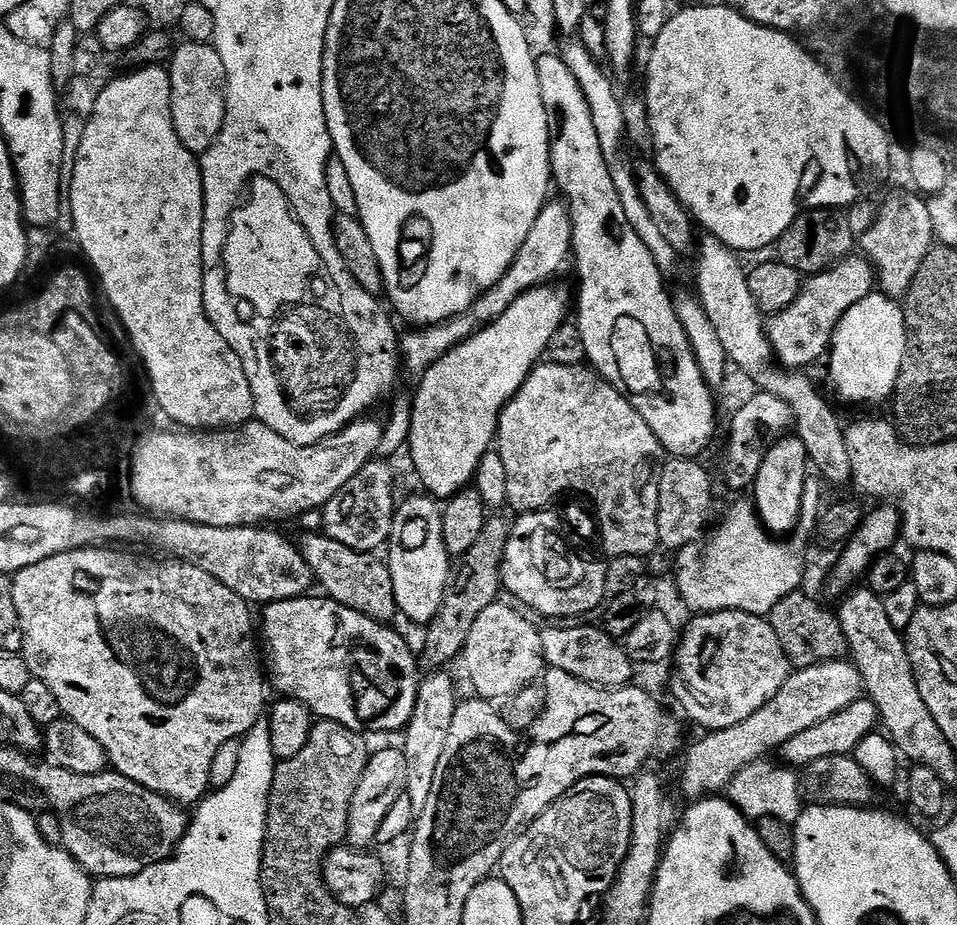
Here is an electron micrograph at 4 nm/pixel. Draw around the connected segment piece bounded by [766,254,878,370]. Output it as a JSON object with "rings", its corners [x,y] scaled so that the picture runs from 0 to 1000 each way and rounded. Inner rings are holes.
{"rings":[[[902,275],[885,277],[876,282],[870,290],[864,290],[854,298],[839,304],[834,322],[821,335],[810,338],[801,347],[803,369],[807,371],[808,382],[818,397],[824,400],[844,400],[852,389],[866,384],[869,362],[878,345],[901,322],[912,319],[911,311],[917,307],[914,290]]]}

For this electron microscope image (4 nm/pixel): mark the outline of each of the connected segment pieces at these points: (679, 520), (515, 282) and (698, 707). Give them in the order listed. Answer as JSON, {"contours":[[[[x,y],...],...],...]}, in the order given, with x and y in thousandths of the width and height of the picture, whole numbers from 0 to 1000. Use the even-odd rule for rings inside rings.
{"contours":[[[[701,494],[691,505],[688,575],[690,589],[695,596],[710,597],[721,588],[727,588],[736,573],[735,570],[744,549],[744,517],[731,499],[722,494]]],[[[585,214],[574,215],[568,222],[566,231],[558,236],[558,244],[554,253],[550,253],[550,262],[541,270],[533,292],[529,294],[516,312],[518,320],[519,338],[525,338],[538,326],[546,316],[553,316],[556,311],[562,311],[574,306],[576,298],[585,294],[589,284],[595,284],[598,276],[598,232],[592,219]]],[[[737,662],[723,669],[727,670],[720,672],[719,680],[716,683],[714,680],[704,706],[706,728],[702,731],[702,748],[706,751],[707,759],[715,764],[716,772],[725,782],[732,783],[736,789],[740,791],[753,791],[763,785],[771,785],[771,781],[780,781],[780,776],[784,776],[784,772],[796,768],[796,763],[800,763],[800,759],[805,759],[805,755],[809,755],[809,750],[813,750],[813,746],[821,743],[824,738],[823,726],[825,728],[825,719],[821,707],[817,703],[817,694],[813,694],[813,685],[809,685],[806,674],[797,666],[789,666],[783,662]]]]}

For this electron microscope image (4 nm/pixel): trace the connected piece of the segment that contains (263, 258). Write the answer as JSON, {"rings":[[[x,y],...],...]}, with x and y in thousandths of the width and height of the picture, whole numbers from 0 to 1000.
{"rings":[[[248,224],[234,267],[236,305],[248,325],[257,324],[261,333],[270,331],[276,339],[282,339],[293,329],[305,326],[316,318],[320,298],[328,288],[342,288],[341,283],[330,283],[332,269],[306,225],[297,229],[297,225]]]}

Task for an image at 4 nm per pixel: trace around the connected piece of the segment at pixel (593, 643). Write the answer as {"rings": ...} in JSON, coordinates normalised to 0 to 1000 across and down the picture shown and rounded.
{"rings":[[[610,672],[603,679],[568,679],[566,690],[566,707],[569,719],[574,723],[581,722],[582,728],[590,726],[613,739],[622,739],[625,744],[651,744],[657,738],[662,723],[662,715],[646,692],[633,683],[630,678],[613,679]]]}

